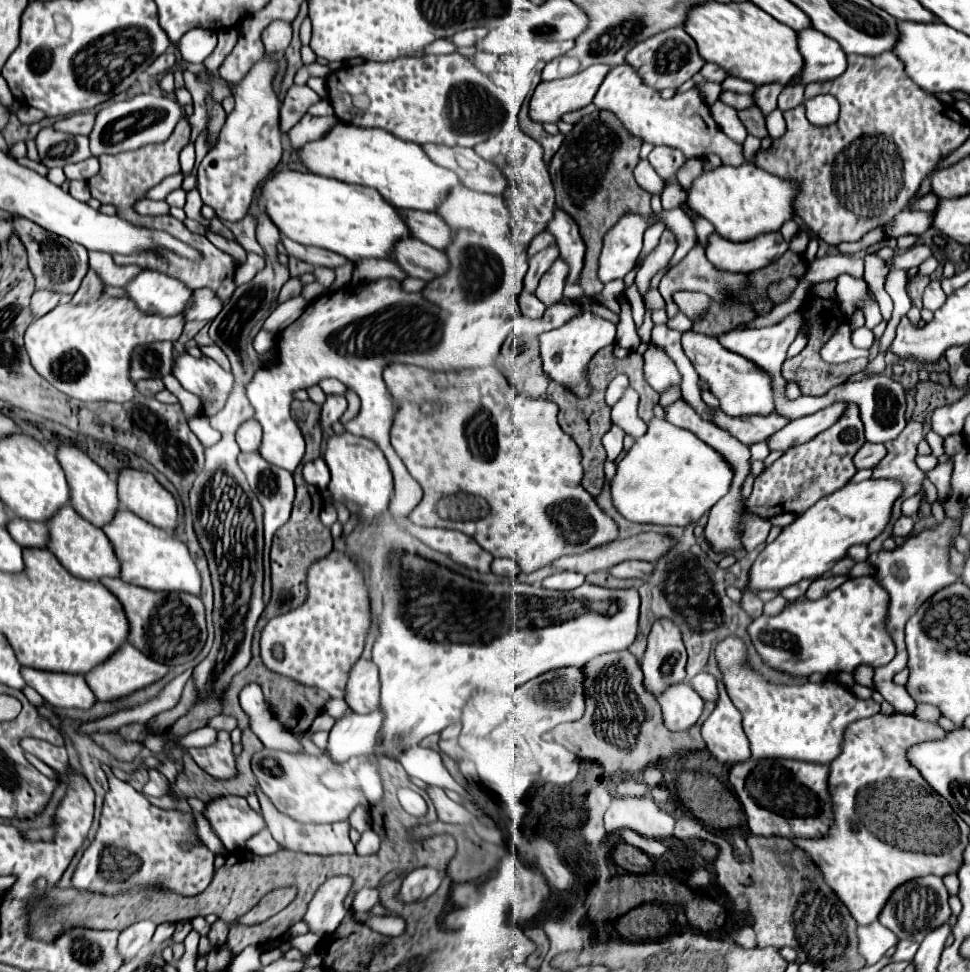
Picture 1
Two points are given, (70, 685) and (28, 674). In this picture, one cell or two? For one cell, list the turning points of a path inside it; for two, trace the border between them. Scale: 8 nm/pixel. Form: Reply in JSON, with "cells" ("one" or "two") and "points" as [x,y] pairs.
{"cells":"one","points":[[57,683]]}

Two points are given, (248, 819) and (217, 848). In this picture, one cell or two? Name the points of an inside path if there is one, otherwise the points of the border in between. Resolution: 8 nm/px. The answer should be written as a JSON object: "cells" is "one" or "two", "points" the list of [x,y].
{"cells":"two","points":[[202,813],[202,816],[205,816],[205,819],[210,823],[212,832],[224,845],[226,853]]}

